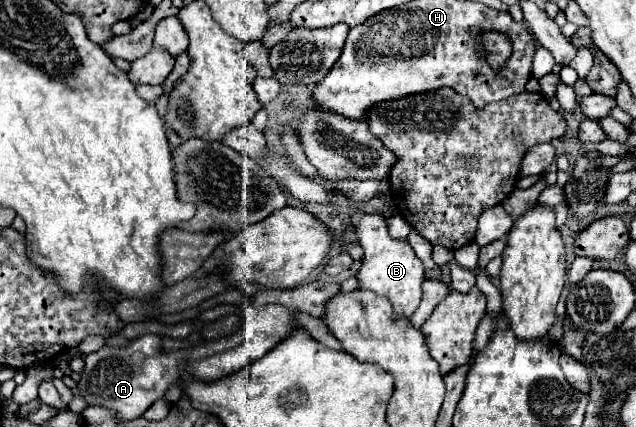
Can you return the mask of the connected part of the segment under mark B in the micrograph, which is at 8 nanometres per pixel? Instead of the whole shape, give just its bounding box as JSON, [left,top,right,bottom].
[351,214,425,318]

